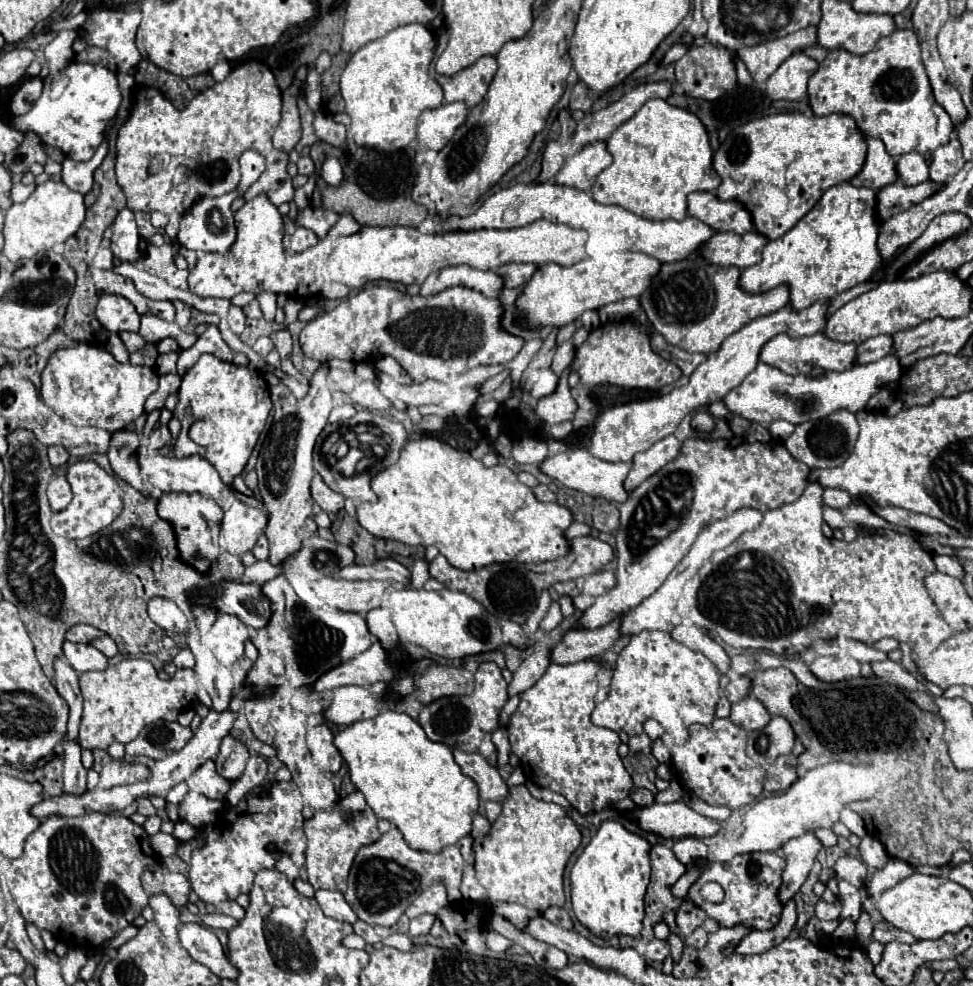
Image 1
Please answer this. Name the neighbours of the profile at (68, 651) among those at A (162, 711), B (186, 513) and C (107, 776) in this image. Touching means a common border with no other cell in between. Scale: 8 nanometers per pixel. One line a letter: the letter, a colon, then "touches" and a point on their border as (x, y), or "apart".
A: touches (95, 669)
B: apart
C: apart

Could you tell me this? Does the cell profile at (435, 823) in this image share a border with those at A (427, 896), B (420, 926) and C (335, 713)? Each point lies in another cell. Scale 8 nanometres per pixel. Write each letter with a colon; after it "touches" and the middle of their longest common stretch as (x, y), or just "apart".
A: apart
B: apart
C: touches (359, 720)

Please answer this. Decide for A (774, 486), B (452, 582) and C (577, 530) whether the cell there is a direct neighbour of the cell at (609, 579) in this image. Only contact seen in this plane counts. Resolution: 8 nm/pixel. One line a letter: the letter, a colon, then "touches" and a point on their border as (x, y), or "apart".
A: touches (610, 587)
B: touches (593, 571)
C: apart

